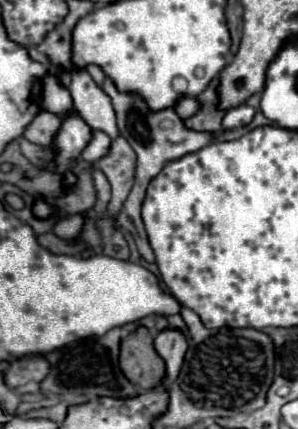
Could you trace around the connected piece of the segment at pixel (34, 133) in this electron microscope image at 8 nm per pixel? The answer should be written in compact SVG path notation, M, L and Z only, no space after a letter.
M41 111L33 121L31 125L25 129L25 139L29 139L31 143L35 145L41 145L41 147L51 147L53 145L53 139L57 135L61 127L61 119L53 113L47 113L47 111Z

